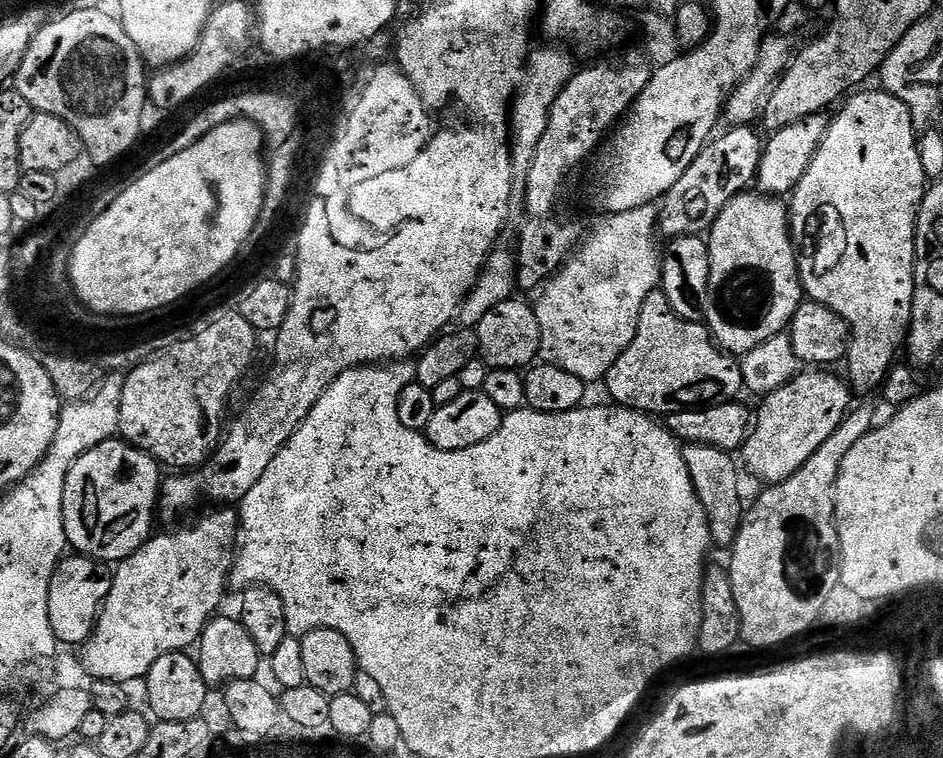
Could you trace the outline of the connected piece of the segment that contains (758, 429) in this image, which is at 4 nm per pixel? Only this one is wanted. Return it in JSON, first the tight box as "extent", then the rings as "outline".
{"extent":[742,370,850,485],"outline":[[[804,370],[795,375],[787,384],[765,395],[759,402],[760,413],[754,416],[754,423],[749,431],[748,439],[744,441],[742,455],[744,464],[752,476],[765,480],[765,485],[780,484],[786,478],[790,478],[802,465],[838,430],[838,426],[844,420],[844,414],[850,407],[850,388],[843,379],[831,376],[828,370]]]}

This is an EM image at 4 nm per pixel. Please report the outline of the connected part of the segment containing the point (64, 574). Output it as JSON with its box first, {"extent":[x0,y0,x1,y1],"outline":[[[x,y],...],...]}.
{"extent":[48,554,112,646],"outline":[[[72,554],[61,560],[54,570],[48,591],[48,614],[50,626],[61,645],[80,646],[92,637],[96,617],[100,615],[100,608],[110,594],[112,585],[109,569],[104,568],[107,567],[99,560],[89,560],[86,556]]]}

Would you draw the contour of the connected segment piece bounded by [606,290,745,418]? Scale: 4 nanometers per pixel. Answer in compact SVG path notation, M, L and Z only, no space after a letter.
M663 290L652 292L642 302L642 314L638 314L638 330L634 342L614 362L606 377L608 392L622 408L633 408L636 412L647 412L656 418L664 418L674 412L683 412L709 404L726 404L737 399L745 387L739 363L729 353L713 343L712 334L703 323L684 320L676 315L668 304Z

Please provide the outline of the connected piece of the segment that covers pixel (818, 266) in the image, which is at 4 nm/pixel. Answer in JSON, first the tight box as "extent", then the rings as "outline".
{"extent":[790,90,926,398],"outline":[[[860,90],[849,95],[844,103],[839,105],[840,113],[831,117],[826,134],[798,186],[790,193],[790,227],[792,229],[792,245],[796,248],[796,268],[800,271],[800,284],[804,287],[809,301],[834,310],[848,325],[848,364],[847,383],[857,397],[868,398],[872,391],[879,389],[888,371],[893,368],[897,359],[896,351],[903,349],[906,344],[908,327],[912,321],[912,299],[914,298],[914,262],[916,261],[916,211],[920,208],[920,199],[926,191],[926,177],[922,170],[922,158],[918,147],[918,128],[912,122],[910,110],[904,102],[898,100],[883,90]]]}

